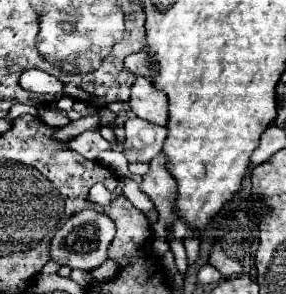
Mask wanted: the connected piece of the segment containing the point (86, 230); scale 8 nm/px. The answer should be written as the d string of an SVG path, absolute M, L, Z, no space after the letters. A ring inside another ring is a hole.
M85 209L73 215L51 239L49 253L51 259L59 265L67 265L71 269L83 269L91 271L99 267L107 259L107 249L115 237L115 223L105 215L95 209Z

